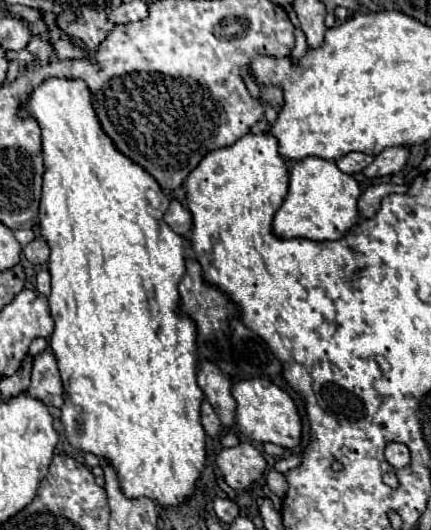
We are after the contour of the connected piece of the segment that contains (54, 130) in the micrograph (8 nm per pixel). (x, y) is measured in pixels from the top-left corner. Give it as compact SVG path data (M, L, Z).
M57 77L45 79L29 93L25 103L19 103L17 115L23 119L31 117L41 127L45 173L43 173L43 193L41 193L41 205L39 205L39 231L51 249L49 309L55 321L55 329L51 333L51 349L57 357L61 379L63 379L63 389L65 389L65 405L61 407L61 423L63 423L65 435L75 449L89 451L99 457L107 457L111 465L115 467L119 481L121 481L121 489L127 497L149 497L149 499L155 499L159 505L167 505L167 507L181 505L183 499L187 499L193 493L195 481L201 469L205 467L205 431L203 431L201 417L199 417L203 391L197 385L197 367L199 367L197 327L187 315L181 315L179 311L181 297L177 291L177 285L181 277L185 275L183 253L189 241L177 235L163 221L163 213L169 205L169 197L159 189L159 183L141 165L135 165L135 161L131 161L129 157L123 157L123 153L119 153L119 149L111 145L111 137L103 133L103 127L99 125L99 117L93 109L93 93L83 79L57 79Z

